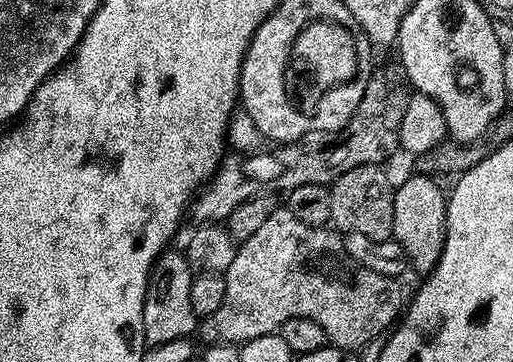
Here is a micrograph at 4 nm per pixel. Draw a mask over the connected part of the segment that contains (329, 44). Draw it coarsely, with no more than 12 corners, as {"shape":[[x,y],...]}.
{"shape":[[310,22],[286,70],[292,102],[312,111],[359,72],[354,33]]}

